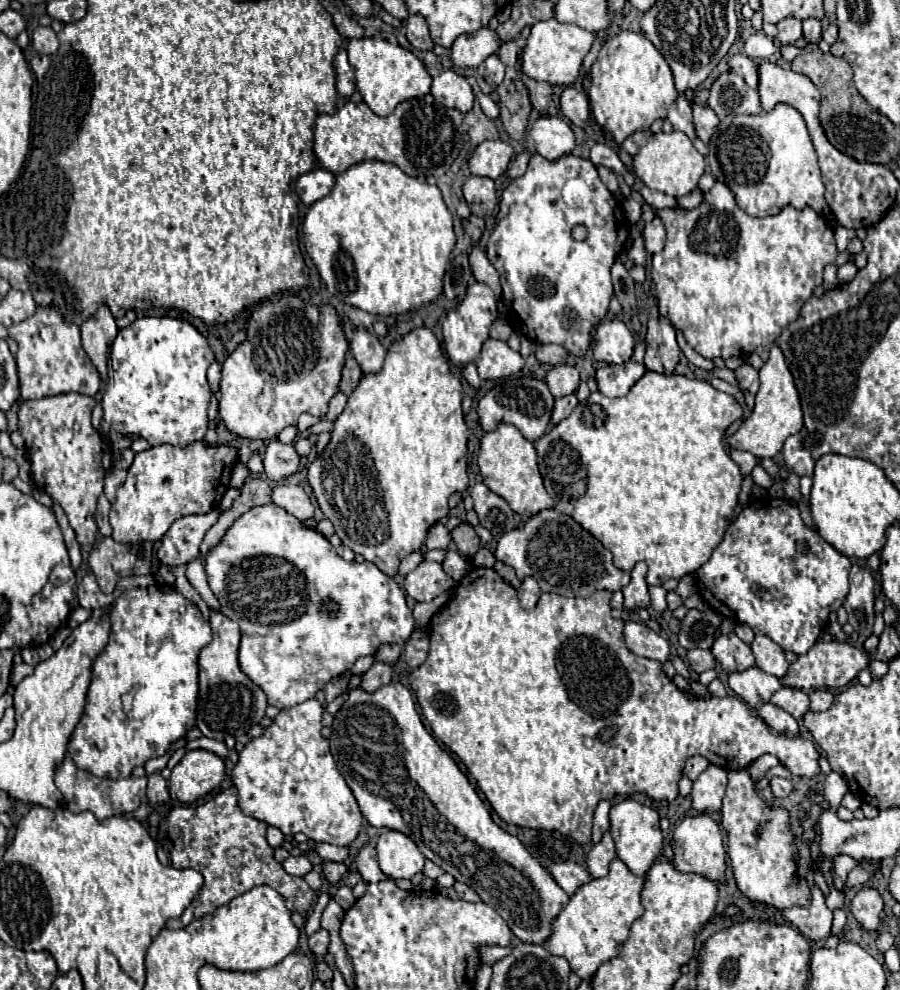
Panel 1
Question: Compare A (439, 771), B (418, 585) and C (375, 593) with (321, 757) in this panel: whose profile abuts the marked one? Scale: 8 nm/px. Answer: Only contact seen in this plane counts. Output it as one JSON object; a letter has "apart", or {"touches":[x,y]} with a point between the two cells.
{"A":{"touches":[345,782]},"B":"apart","C":{"touches":[297,703]}}

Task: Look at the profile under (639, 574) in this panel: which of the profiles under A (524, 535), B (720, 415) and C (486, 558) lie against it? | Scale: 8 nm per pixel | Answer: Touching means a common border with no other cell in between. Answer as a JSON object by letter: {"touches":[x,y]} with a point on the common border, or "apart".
{"A":{"touches":[628,581]},"B":{"touches":[646,569]},"C":"apart"}

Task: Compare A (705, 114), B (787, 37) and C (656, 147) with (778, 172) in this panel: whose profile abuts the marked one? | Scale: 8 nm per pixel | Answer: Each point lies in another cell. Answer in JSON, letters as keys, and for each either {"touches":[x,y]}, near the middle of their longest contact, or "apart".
{"A":{"touches":[713,132]},"B":"apart","C":{"touches":[706,163]}}

